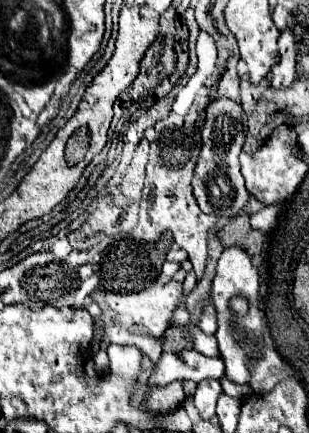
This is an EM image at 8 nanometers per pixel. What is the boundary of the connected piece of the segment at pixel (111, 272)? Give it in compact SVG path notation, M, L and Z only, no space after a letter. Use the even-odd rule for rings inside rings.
M163 233L163 237L157 243L139 243L131 239L121 239L109 245L103 255L101 263L97 265L99 275L99 287L109 293L135 293L141 291L145 285L151 285L157 281L161 265L165 261L167 251L171 249L171 233Z

